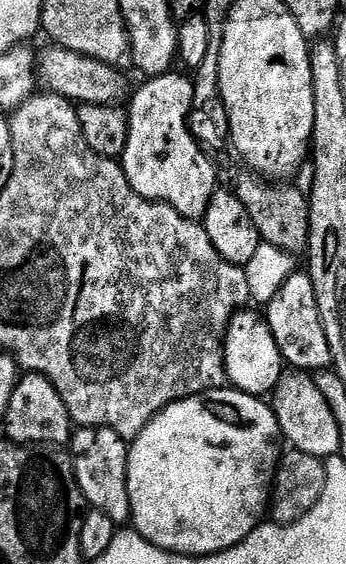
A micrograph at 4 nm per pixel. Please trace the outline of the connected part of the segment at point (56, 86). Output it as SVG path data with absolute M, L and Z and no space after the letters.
M58 45L47 46L51 47L45 48L43 52L40 50L35 57L35 77L38 86L44 92L70 99L76 105L81 103L119 105L128 98L127 79L119 72L120 68L116 64L97 61L93 57Z

